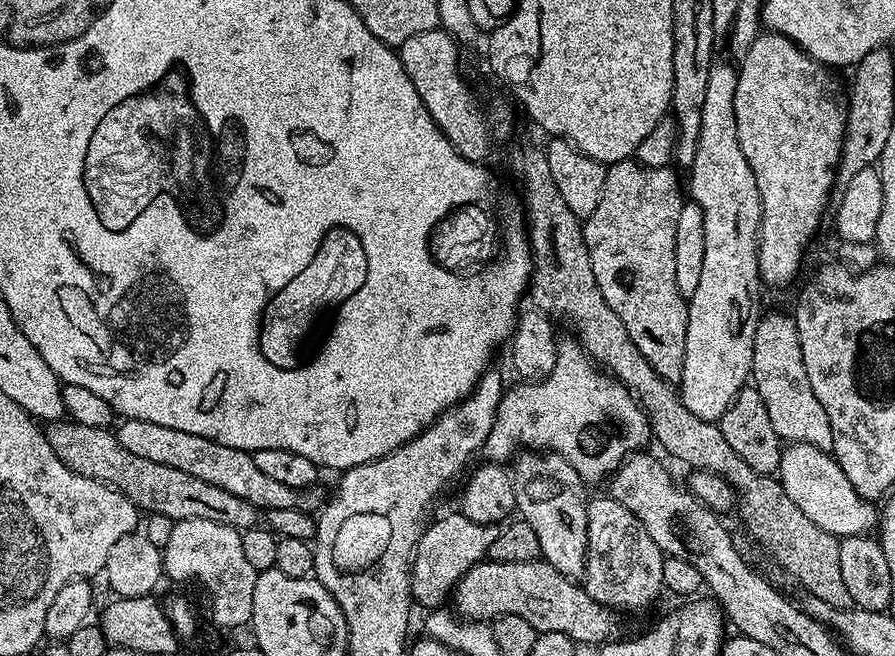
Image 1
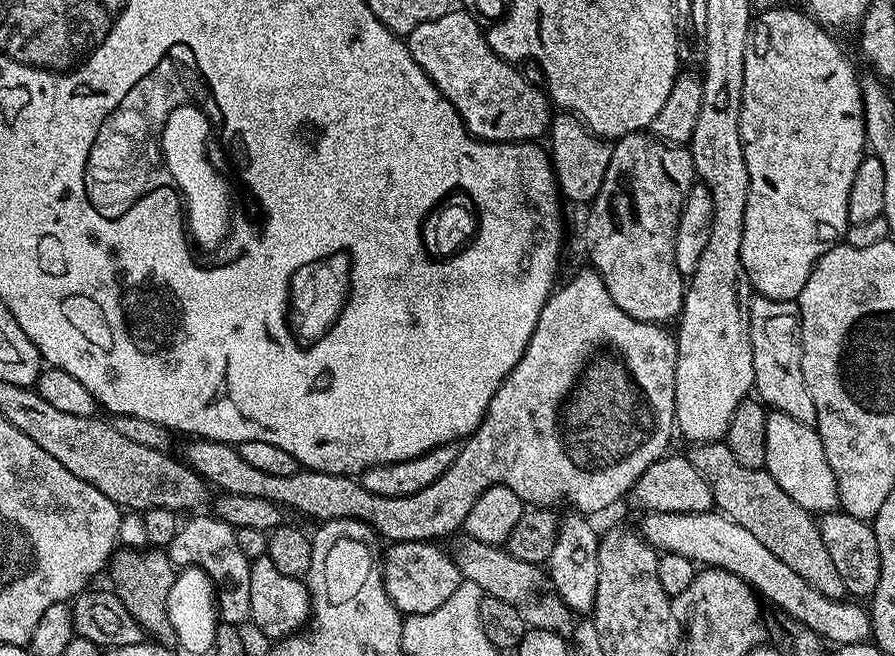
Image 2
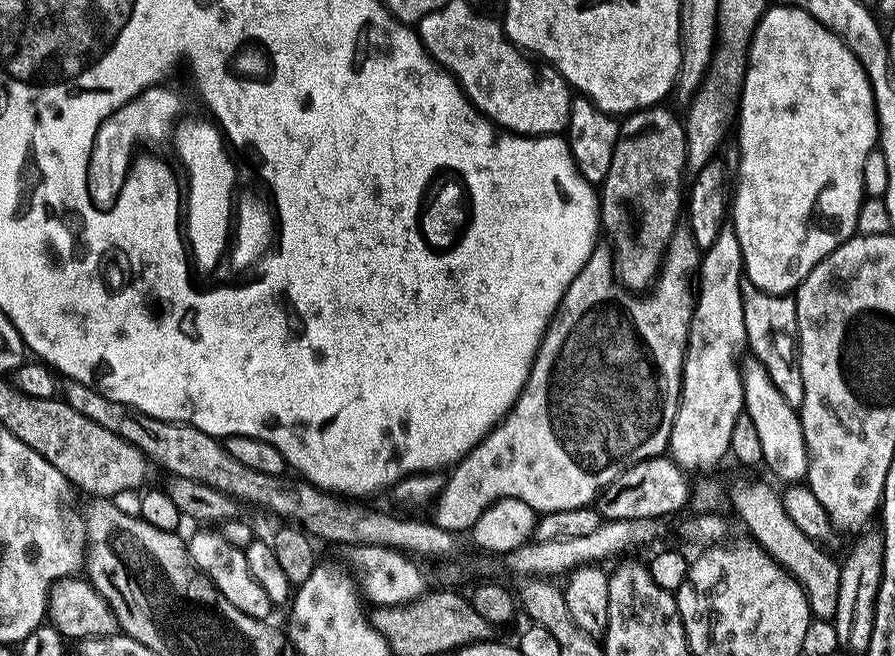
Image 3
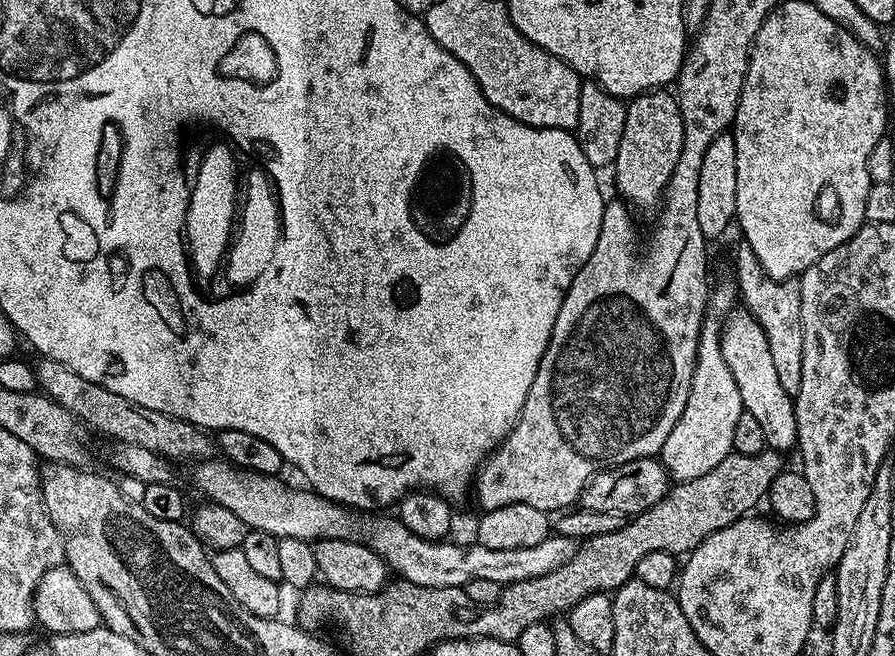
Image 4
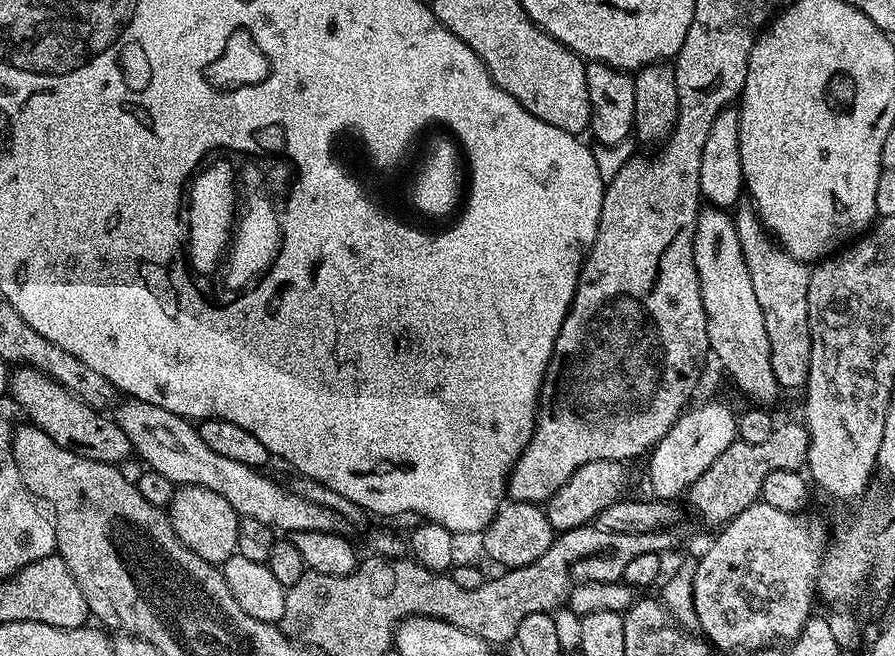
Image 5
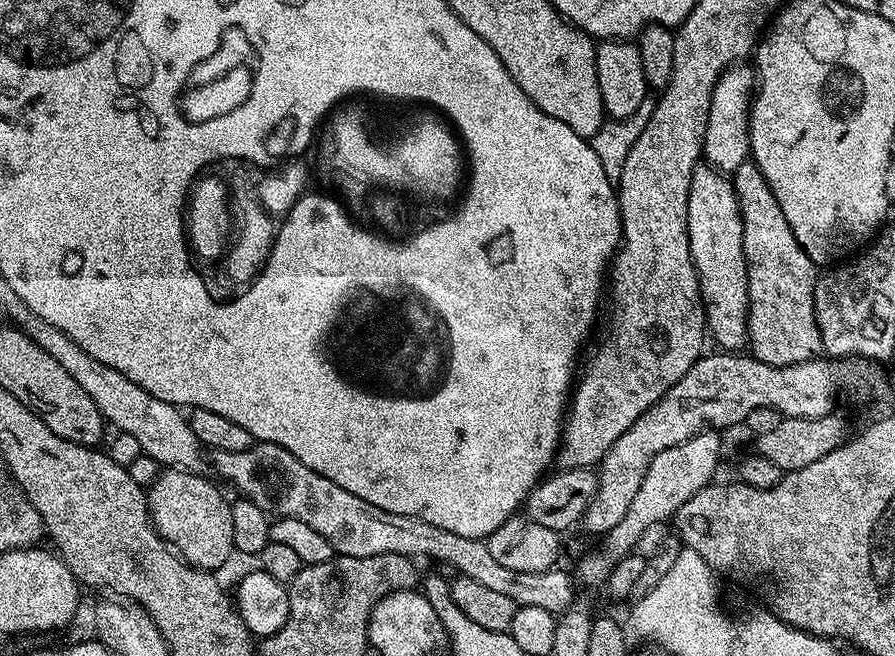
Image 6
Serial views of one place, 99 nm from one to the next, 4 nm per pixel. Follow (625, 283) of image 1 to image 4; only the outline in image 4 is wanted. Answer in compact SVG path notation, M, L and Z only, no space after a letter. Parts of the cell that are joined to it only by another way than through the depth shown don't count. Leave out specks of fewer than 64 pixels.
M668 90L643 92L641 96L633 96L627 101L626 127L622 129L622 143L618 145L618 158L614 165L616 171L616 188L619 199L627 202L633 209L661 207L664 192L668 189L670 174L674 174L674 166L678 166L678 154L682 154L684 141L684 115L680 112L680 101Z

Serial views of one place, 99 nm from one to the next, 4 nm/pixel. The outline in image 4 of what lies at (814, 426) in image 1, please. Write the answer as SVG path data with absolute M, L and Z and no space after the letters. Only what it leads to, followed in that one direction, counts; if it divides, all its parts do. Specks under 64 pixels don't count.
M741 243L739 247L736 252L736 276L734 275L739 299L766 334L782 390L796 397L798 386L802 386L802 290L799 279L772 280L766 270L762 270L762 262L754 258L754 250L750 250L750 246L745 243Z

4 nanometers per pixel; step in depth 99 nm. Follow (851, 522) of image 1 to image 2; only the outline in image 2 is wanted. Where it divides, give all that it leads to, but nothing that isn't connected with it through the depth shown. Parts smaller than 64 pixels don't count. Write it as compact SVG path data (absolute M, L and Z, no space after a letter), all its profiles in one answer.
M768 412L766 418L766 462L764 468L798 506L813 514L823 514L837 507L836 479L826 462L826 450L822 450L822 438L815 427L790 418L790 414Z

